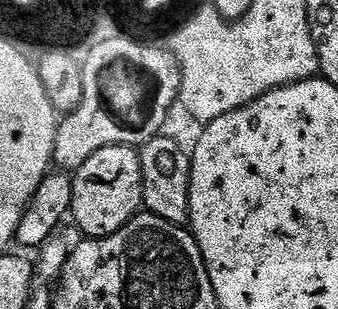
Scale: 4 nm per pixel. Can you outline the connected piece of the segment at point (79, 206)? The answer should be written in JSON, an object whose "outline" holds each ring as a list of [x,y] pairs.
{"outline":[[[109,147],[92,153],[80,169],[73,172],[74,189],[70,215],[83,236],[103,239],[128,225],[142,206],[142,166],[140,154],[133,147]]]}

